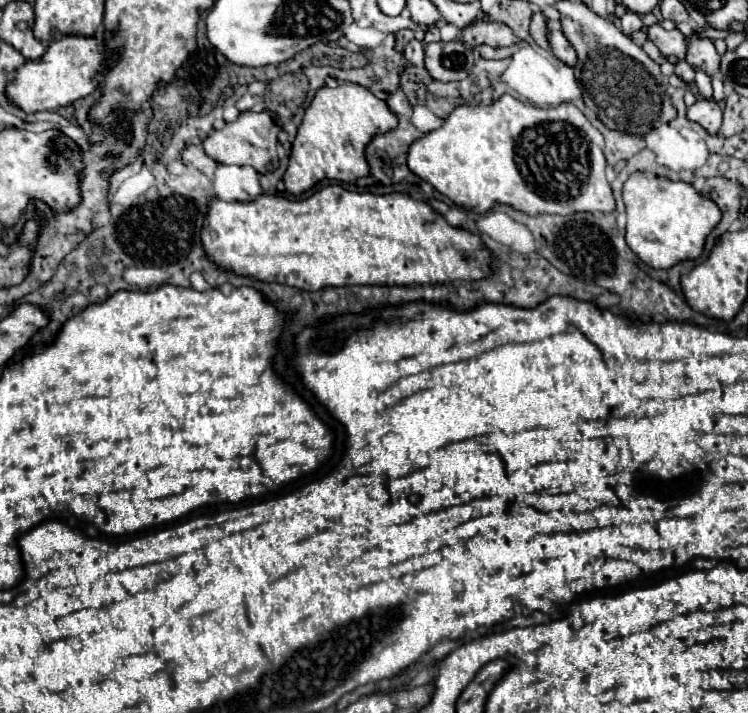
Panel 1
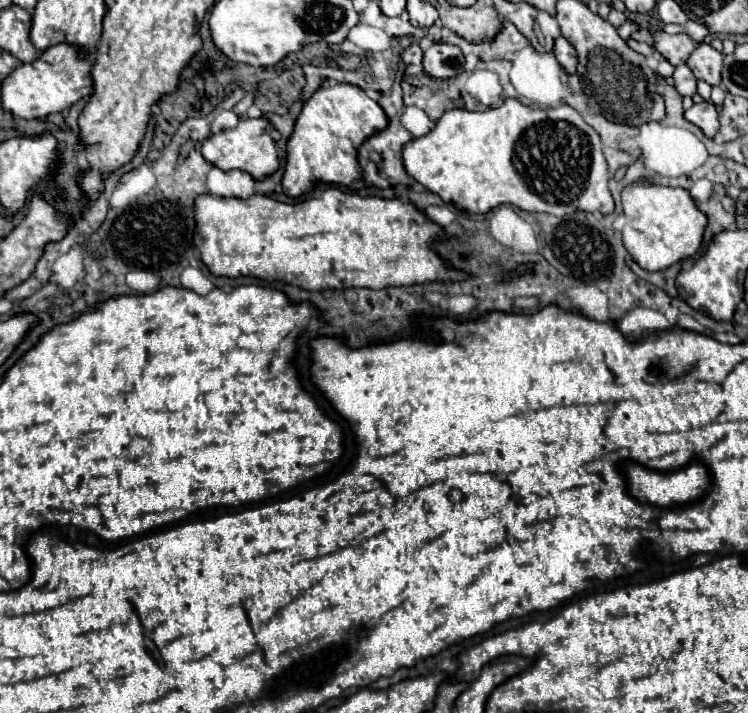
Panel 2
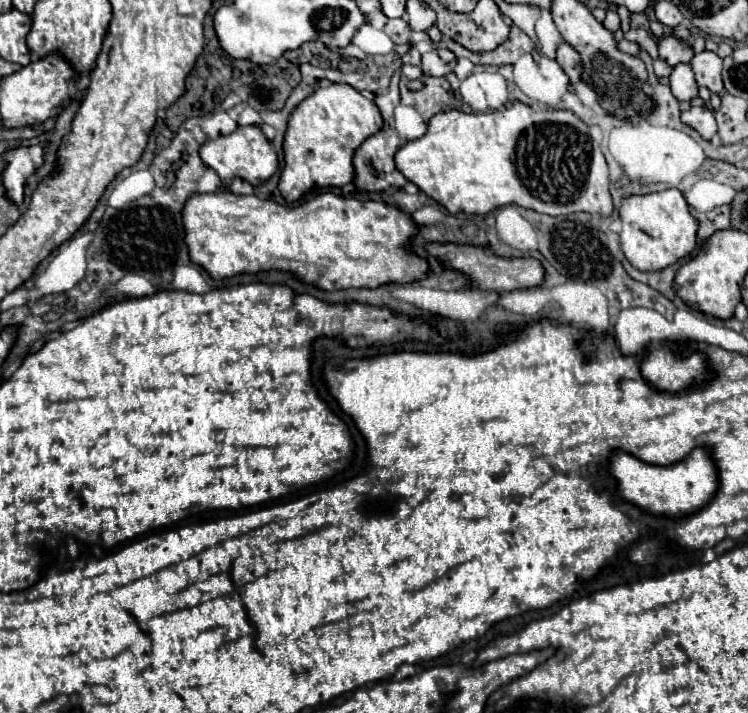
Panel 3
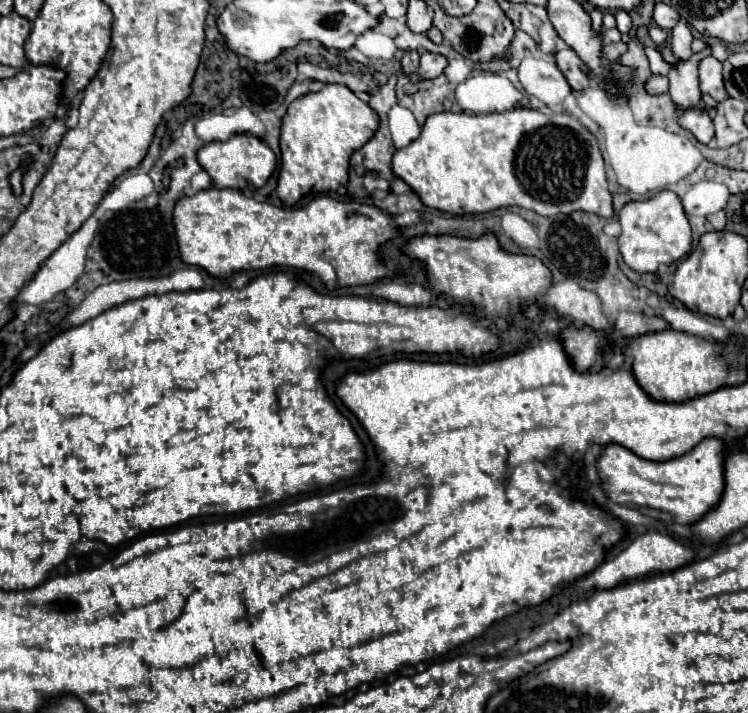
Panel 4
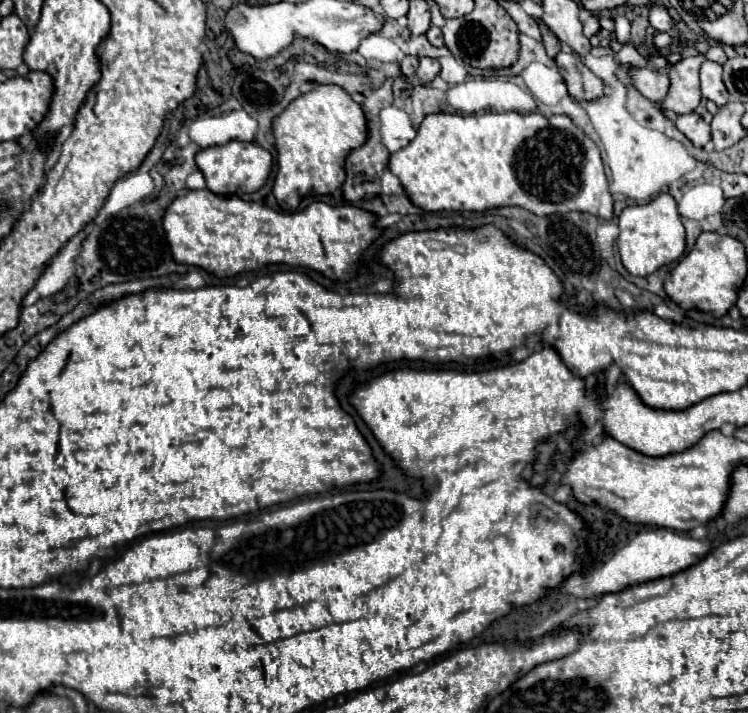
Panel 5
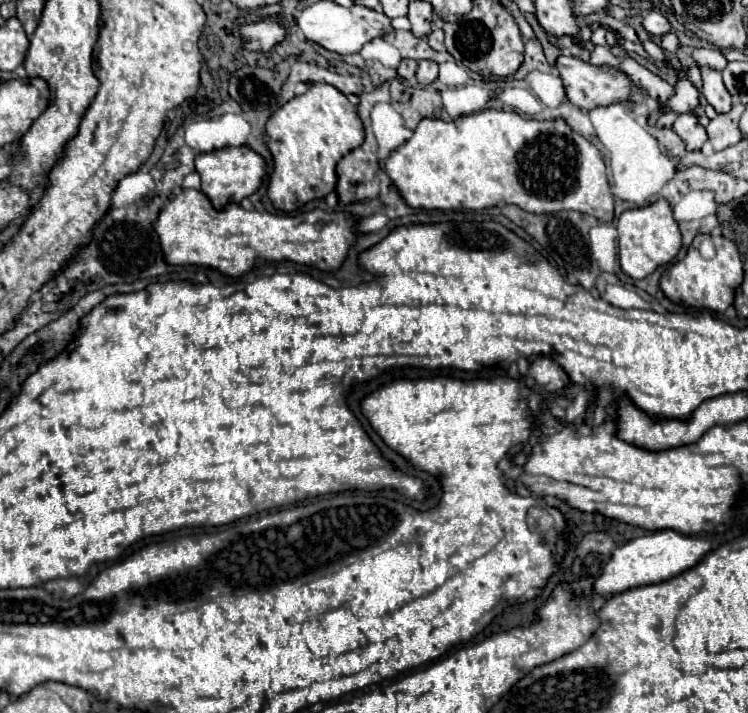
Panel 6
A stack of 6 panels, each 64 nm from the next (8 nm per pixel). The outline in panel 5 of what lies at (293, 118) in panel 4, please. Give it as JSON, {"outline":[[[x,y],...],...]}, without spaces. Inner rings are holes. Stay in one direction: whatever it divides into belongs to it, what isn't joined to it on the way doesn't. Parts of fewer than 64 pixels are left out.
{"outline":[[[318,84],[312,92],[306,92],[298,96],[294,102],[288,104],[288,108],[274,118],[274,144],[278,150],[278,174],[274,182],[274,196],[282,210],[296,210],[298,202],[306,196],[318,196],[318,194],[332,194],[344,184],[344,160],[348,158],[348,152],[354,148],[360,148],[368,140],[368,120],[364,120],[364,108],[350,98],[344,88],[332,84],[324,86]]]}

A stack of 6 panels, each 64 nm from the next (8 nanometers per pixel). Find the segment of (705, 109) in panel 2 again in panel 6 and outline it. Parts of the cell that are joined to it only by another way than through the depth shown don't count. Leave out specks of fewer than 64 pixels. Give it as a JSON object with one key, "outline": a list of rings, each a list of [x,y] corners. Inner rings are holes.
{"outline":[[[692,112],[678,114],[672,128],[686,142],[688,150],[700,150],[702,144],[708,140],[708,134],[704,132],[704,126],[698,122],[698,118]]]}

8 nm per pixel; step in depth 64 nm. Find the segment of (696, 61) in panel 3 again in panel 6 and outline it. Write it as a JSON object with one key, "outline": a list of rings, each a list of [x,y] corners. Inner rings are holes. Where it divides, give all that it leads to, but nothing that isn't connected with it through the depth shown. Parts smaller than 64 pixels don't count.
{"outline":[[[702,66],[700,72],[702,72],[702,96],[708,100],[708,104],[716,108],[716,112],[728,112],[732,102],[728,90],[724,88],[722,72],[708,66]]]}

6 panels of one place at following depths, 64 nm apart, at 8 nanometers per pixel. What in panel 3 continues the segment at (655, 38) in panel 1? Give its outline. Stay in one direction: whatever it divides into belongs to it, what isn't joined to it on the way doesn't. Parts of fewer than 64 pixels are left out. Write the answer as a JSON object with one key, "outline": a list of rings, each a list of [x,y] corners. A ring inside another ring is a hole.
{"outline":[[[664,34],[660,38],[660,58],[666,60],[670,66],[676,66],[680,62],[690,62],[694,56],[692,46],[686,40],[680,40],[672,34]]]}

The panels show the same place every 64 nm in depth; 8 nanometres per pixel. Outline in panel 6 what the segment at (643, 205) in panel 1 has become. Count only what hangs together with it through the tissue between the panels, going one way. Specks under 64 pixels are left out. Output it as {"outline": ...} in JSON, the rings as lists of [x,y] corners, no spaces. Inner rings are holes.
{"outline":[[[658,198],[654,204],[644,208],[632,208],[618,218],[618,256],[622,270],[634,278],[646,278],[658,266],[670,264],[682,248],[682,234],[676,218],[672,216],[672,206],[666,198]]]}

